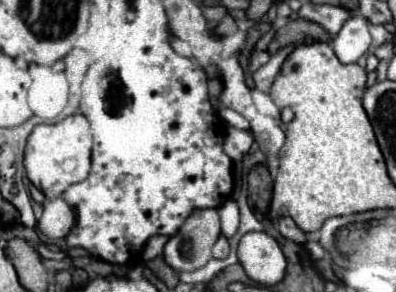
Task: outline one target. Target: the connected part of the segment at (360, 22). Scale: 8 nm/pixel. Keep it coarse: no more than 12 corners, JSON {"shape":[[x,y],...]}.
{"shape":[[350,18],[334,36],[342,64],[356,62],[370,48],[368,20]]}

